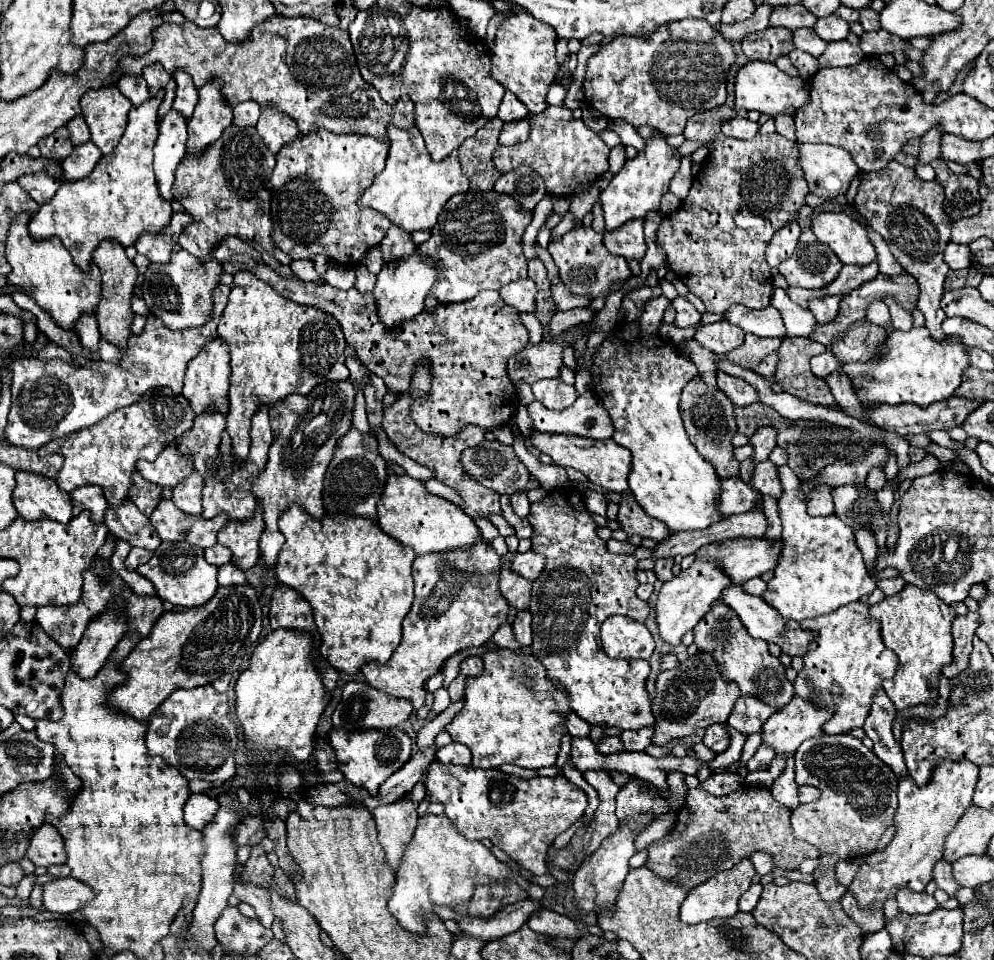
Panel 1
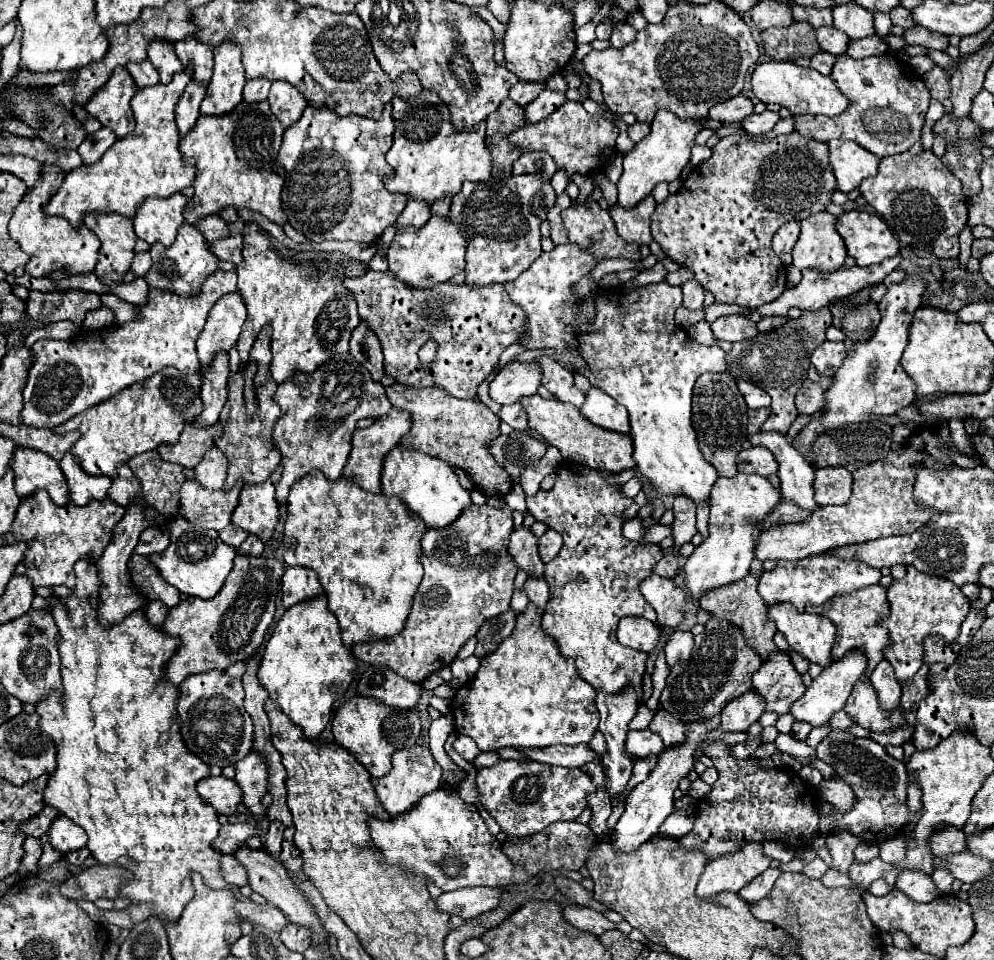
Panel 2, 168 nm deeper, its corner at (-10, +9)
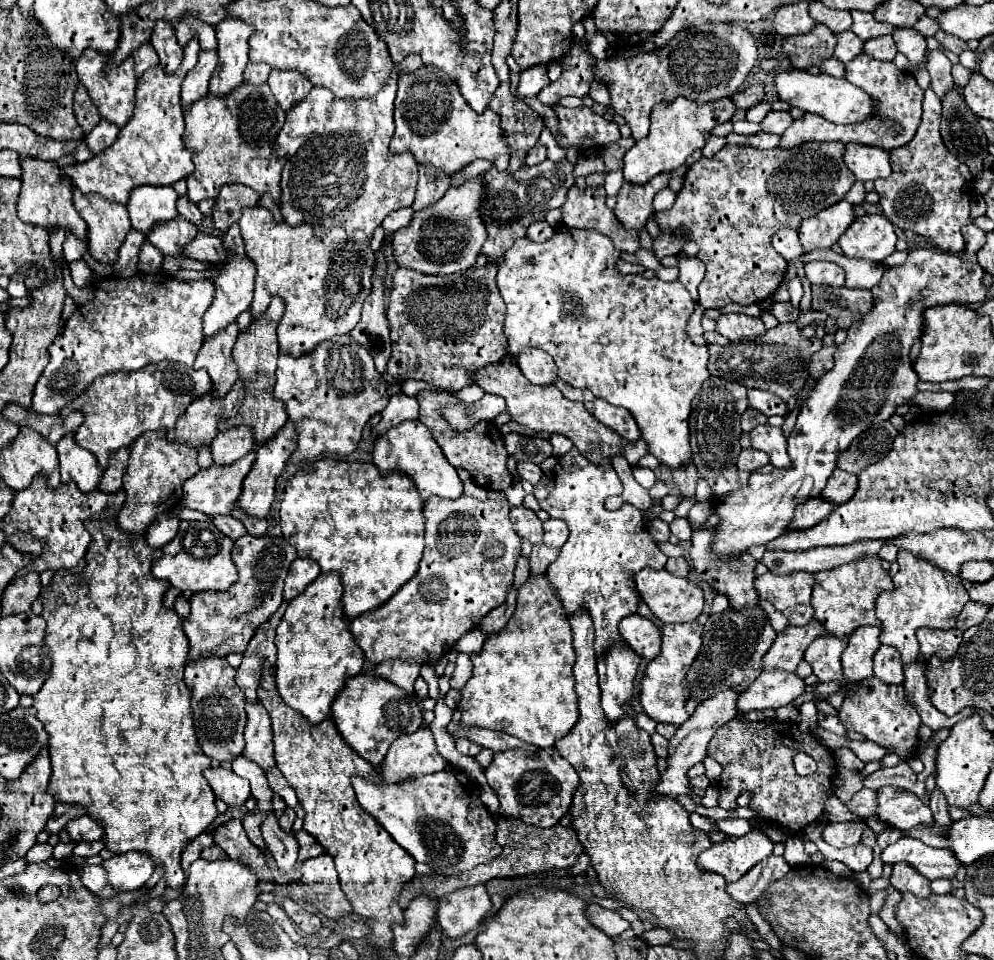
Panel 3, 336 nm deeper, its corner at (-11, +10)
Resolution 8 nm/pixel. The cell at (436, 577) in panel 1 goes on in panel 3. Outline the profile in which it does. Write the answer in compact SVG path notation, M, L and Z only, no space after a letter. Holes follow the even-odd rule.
M461 495L455 501L431 497L425 503L425 551L417 575L409 583L405 583L403 589L399 589L399 593L385 605L371 613L363 613L349 623L349 631L355 643L363 649L365 657L371 663L377 665L387 659L401 659L417 661L421 665L433 665L435 661L445 657L465 633L473 631L491 609L505 603L509 585L513 583L515 563L521 557L521 539L513 531L509 509L511 503L507 499L477 501L467 495Z

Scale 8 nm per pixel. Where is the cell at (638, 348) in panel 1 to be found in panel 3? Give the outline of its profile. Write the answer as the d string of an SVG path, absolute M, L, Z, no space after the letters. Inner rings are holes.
M561 227L553 235L553 239L547 241L547 243L533 243L527 237L517 239L515 245L505 253L505 259L501 261L499 271L497 271L497 285L499 285L501 297L507 305L507 317L505 317L503 329L505 329L505 337L509 339L509 353L517 355L517 353L521 353L523 349L529 349L529 347L547 351L559 367L559 379L563 379L565 383L569 383L573 387L587 387L587 389L591 389L591 393L595 397L607 399L611 405L625 407L633 415L633 419L637 421L637 425L641 429L641 439L647 443L647 451L651 455L655 455L661 461L661 465L665 465L669 469L681 469L681 465L691 463L691 445L689 445L691 399L699 391L701 383L709 377L709 371L707 371L709 349L707 349L707 345L695 345L685 333L685 325L687 325L687 319L691 317L691 313L695 309L695 301L689 297L689 291L679 281L665 283L657 277L645 279L643 275L619 275L617 267L615 267L615 261L619 259L617 255L619 255L619 251L613 247L611 239L603 233L597 233L597 231L579 231L579 229Z

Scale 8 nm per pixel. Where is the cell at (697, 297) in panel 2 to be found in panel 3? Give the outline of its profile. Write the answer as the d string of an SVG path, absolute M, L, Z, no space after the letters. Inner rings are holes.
M681 253L681 257L679 257L679 281L681 281L681 283L685 285L685 289L691 293L693 301L699 299L697 287L699 287L699 283L703 281L703 277L705 277L705 265L703 265L697 257L689 259L689 257L685 257L685 255Z

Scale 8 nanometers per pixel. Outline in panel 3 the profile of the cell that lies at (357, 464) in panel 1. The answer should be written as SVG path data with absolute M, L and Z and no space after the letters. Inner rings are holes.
M393 395L389 405L381 411L381 421L373 427L373 437L381 437L389 427L395 427L403 421L413 421L419 417L419 403L409 395Z

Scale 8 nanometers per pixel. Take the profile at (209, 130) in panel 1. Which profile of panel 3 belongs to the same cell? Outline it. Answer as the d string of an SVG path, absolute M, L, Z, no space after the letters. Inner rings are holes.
M223 19L217 27L219 41L219 65L211 75L211 97L225 97L231 91L239 89L243 83L243 71L249 63L249 37L253 35L253 27L239 19Z

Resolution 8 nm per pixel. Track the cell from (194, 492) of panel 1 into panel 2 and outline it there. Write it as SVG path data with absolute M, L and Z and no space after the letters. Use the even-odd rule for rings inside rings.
M214 446L204 454L202 462L196 466L196 480L206 488L222 488L226 482L226 472L228 460L224 452Z

